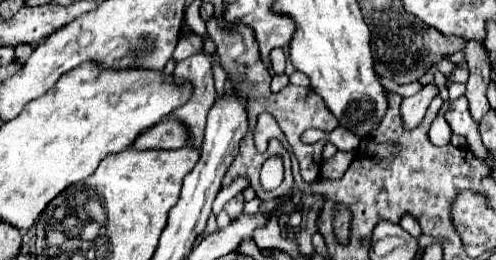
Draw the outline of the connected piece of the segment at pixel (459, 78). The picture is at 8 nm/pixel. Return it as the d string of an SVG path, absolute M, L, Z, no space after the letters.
M454 67L454 71L450 73L450 77L446 77L446 87L450 87L452 83L466 83L468 81L468 69L464 67Z

